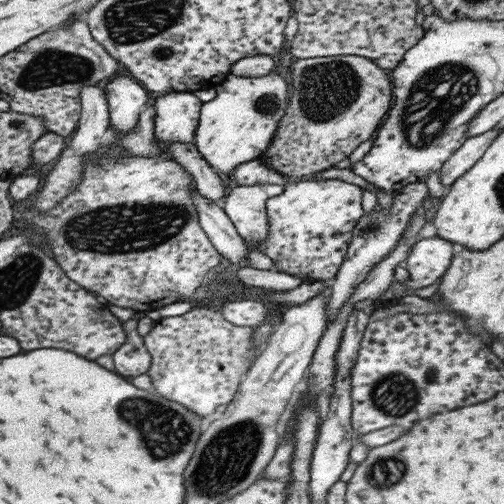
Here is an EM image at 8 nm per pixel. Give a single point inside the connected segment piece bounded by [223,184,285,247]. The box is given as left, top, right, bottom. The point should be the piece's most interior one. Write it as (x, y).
(245, 204)

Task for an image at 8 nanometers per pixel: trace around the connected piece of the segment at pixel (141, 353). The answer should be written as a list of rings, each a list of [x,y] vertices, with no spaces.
[[[136,318],[123,322],[126,333],[124,344],[111,355],[115,367],[114,372],[122,377],[147,374],[152,366],[151,354],[147,351],[143,338],[136,331],[137,324]]]

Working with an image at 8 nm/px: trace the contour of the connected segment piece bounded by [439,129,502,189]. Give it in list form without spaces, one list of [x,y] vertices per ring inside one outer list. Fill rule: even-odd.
[[[489,130],[478,136],[468,137],[462,146],[452,156],[444,161],[439,170],[440,182],[448,189],[457,178],[466,174],[473,164],[484,154],[492,141],[500,134],[500,130]]]

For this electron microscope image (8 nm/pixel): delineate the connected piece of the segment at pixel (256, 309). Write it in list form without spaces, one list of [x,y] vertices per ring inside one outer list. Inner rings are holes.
[[[242,300],[241,302],[228,301],[221,305],[219,310],[232,324],[255,327],[267,319],[268,307],[254,300]]]

